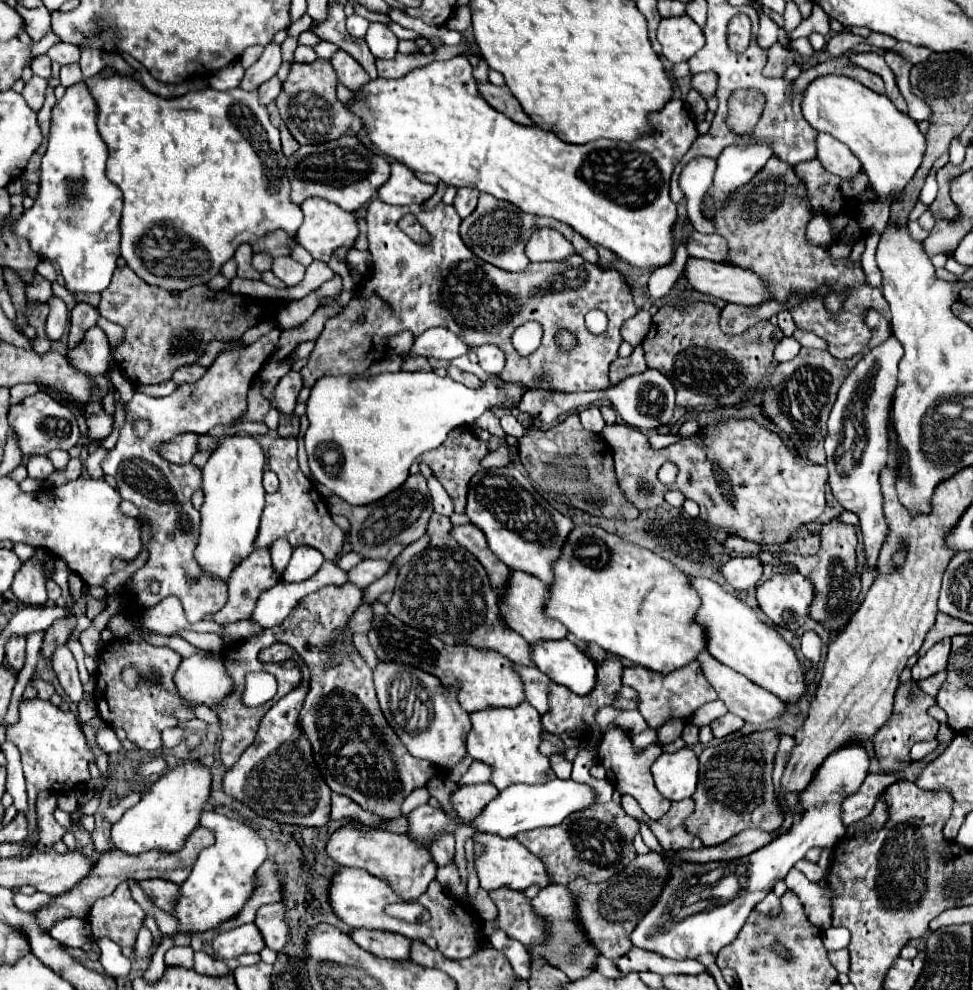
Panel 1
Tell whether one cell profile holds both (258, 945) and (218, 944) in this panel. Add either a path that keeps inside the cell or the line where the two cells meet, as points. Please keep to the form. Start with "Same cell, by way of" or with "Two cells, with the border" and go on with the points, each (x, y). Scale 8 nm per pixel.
Same cell, by way of (232, 936)

